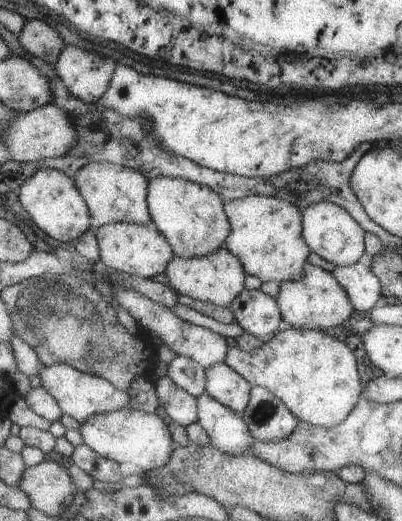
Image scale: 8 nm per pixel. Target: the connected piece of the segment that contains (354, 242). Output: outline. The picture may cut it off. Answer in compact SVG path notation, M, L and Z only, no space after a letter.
M319 201L303 207L301 212L301 237L307 248L334 266L355 264L364 253L363 228L339 205Z

